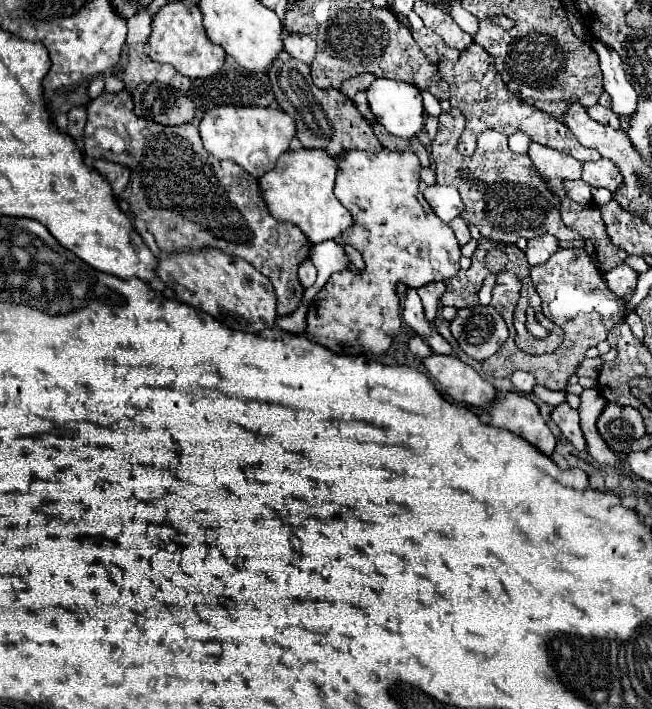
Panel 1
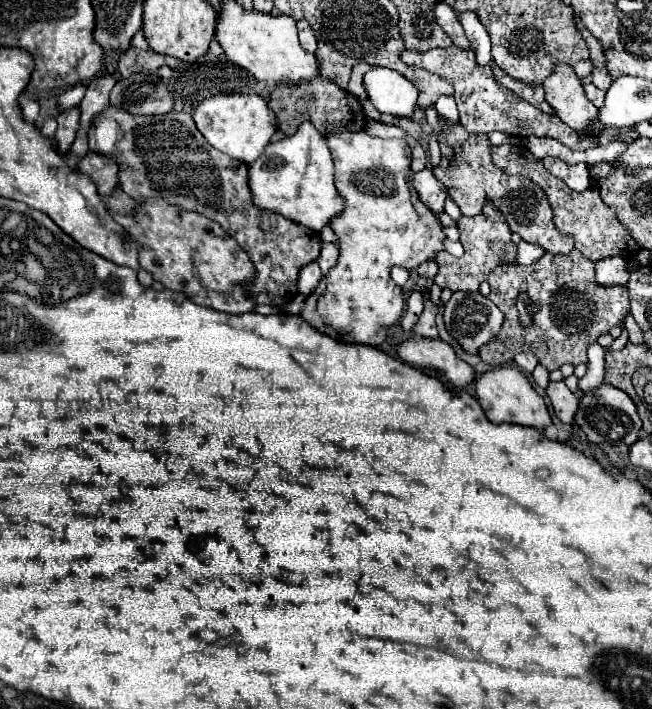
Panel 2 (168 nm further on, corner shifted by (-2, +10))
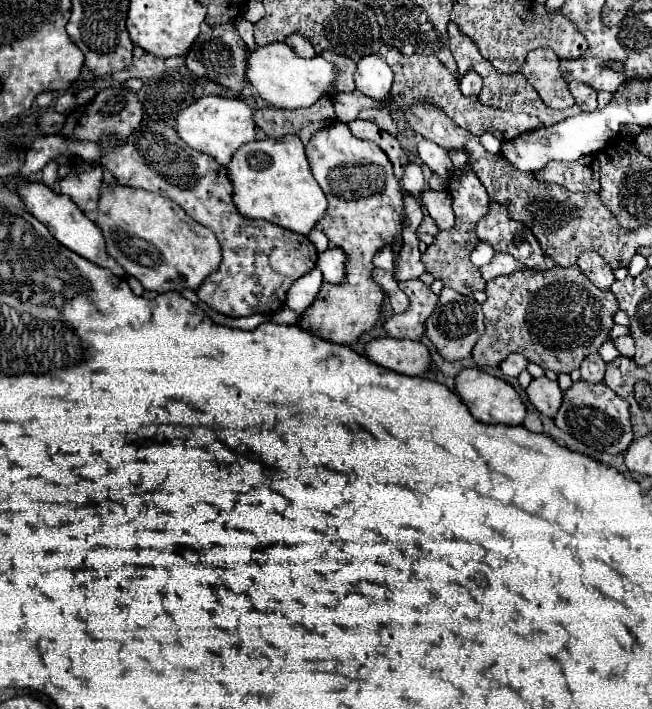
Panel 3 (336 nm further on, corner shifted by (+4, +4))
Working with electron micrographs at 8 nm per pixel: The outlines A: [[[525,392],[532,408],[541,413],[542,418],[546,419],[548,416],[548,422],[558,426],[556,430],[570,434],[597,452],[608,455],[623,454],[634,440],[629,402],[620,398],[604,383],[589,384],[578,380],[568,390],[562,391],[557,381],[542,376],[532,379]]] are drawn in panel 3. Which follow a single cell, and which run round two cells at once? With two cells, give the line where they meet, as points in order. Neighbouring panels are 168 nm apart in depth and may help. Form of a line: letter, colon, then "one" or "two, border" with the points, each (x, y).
A: two, border (563, 391), (561, 403), (552, 422)

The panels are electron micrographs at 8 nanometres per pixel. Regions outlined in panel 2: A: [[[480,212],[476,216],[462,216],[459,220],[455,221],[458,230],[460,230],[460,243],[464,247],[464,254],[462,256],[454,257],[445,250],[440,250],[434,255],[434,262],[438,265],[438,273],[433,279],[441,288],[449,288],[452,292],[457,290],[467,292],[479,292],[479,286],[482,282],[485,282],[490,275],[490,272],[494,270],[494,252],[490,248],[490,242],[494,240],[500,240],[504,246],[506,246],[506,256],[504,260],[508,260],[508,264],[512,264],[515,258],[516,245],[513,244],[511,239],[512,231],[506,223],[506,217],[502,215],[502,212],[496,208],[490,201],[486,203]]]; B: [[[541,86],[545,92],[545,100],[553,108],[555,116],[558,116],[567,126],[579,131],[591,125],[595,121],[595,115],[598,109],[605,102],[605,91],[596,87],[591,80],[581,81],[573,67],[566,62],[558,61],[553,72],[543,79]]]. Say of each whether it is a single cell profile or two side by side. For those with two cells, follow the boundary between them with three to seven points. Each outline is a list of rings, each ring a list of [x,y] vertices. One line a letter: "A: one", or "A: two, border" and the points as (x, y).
A: one
B: two, border (583, 81), (581, 86), (585, 95), (598, 108)

